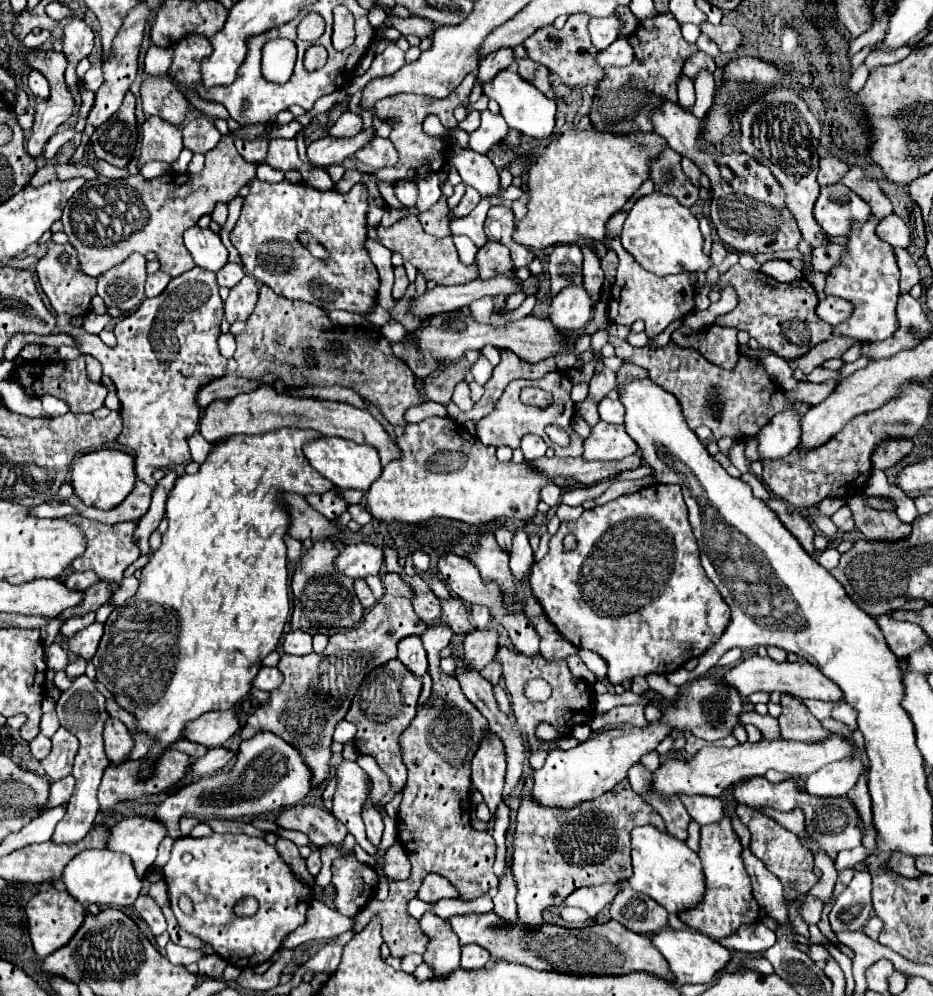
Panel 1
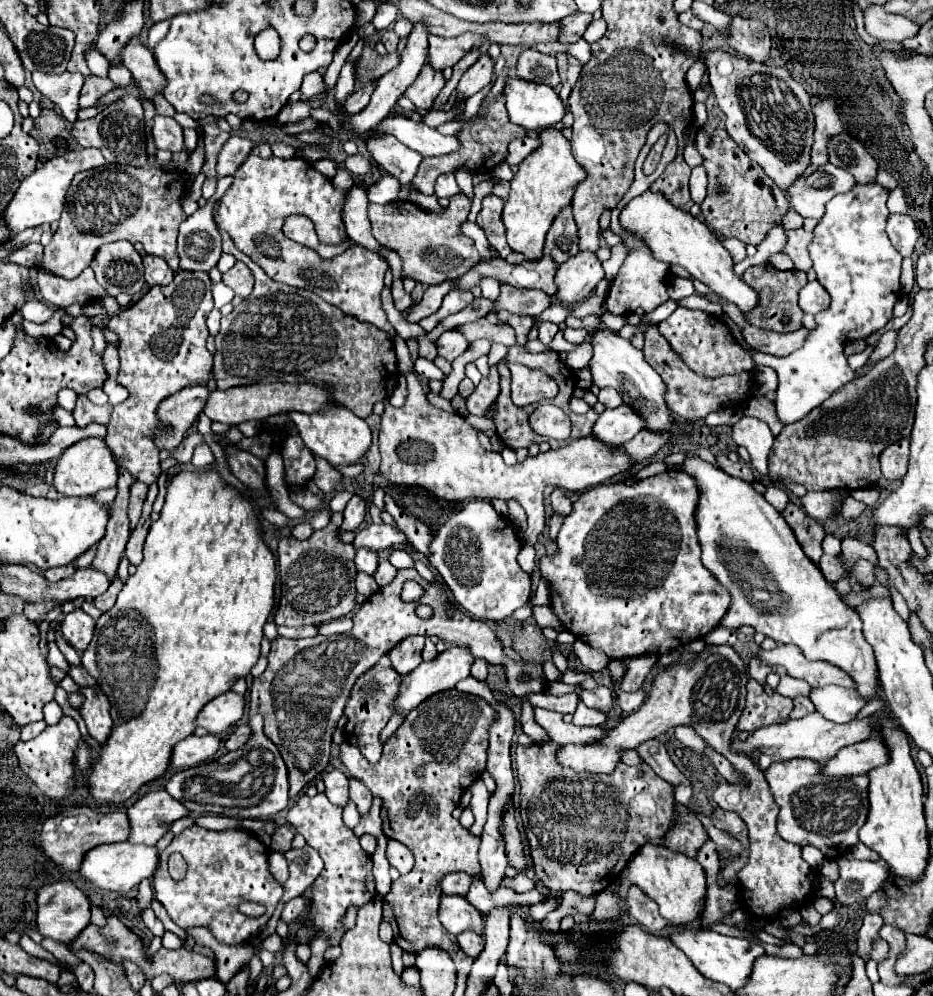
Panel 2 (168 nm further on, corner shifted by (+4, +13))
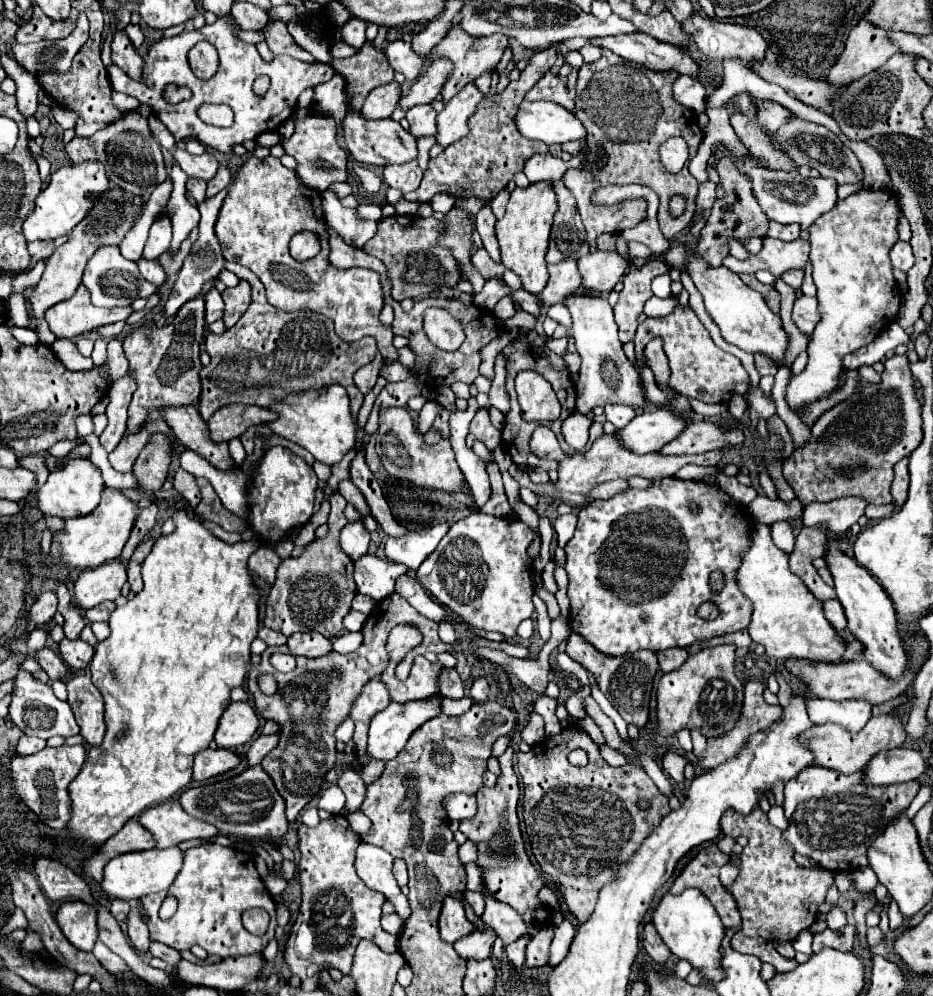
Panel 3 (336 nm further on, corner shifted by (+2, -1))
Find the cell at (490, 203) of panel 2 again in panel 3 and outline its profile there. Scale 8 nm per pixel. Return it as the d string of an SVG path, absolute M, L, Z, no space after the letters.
M484 206L476 214L476 228L484 242L486 252L492 256L494 262L500 262L500 250L498 250L498 242L496 242L496 234L494 234L494 224L496 224L496 218L494 218L492 210L488 206Z

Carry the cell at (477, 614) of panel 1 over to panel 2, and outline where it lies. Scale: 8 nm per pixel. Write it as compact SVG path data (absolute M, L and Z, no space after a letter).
M470 500L436 532L434 544L430 544L430 564L452 590L456 604L470 616L476 620L506 620L526 604L532 590L530 576L516 562L520 548L522 542L514 528L496 514L490 502Z

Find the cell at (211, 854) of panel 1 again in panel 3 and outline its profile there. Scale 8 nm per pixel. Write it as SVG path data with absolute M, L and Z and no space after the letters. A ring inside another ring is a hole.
M218 844L198 846L198 848L186 850L184 852L184 868L176 876L176 882L166 892L148 894L148 896L140 898L140 902L142 902L142 910L146 914L146 924L148 924L148 930L150 930L150 940L162 942L162 944L166 944L166 946L170 946L174 950L190 950L194 944L198 944L204 950L208 950L208 954L218 954L218 956L226 958L226 956L240 956L240 954L262 952L266 948L268 940L274 938L274 928L276 928L274 898L266 890L262 878L258 876L252 856L242 852L242 850L224 848L224 846L218 846ZM166 896L174 896L178 900L178 910L176 910L176 914L170 920L160 920L158 918L158 910L160 910L160 902ZM248 908L264 908L270 914L270 928L268 928L268 932L264 936L254 936L254 934L250 934L242 926L240 916Z

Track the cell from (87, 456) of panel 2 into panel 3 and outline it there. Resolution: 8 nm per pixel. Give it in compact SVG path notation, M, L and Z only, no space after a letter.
M84 458L68 460L62 468L50 472L46 484L38 488L36 492L38 510L44 516L58 516L58 518L86 516L100 504L102 488L104 488L104 480L100 476L100 470L90 460L84 460Z

